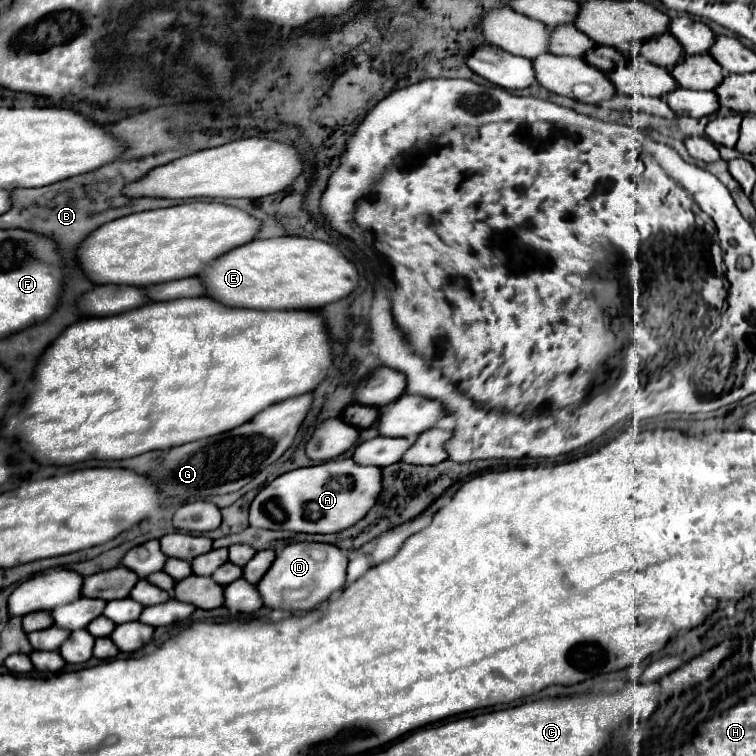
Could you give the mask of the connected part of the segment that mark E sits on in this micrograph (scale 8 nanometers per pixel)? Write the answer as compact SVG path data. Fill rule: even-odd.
M302 236L252 240L214 260L200 276L208 296L226 306L256 310L324 308L326 304L346 298L358 286L358 270L340 248Z

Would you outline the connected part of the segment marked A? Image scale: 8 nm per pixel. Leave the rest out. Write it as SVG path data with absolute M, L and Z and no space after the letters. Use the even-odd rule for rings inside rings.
M352 458L286 472L264 486L250 506L250 526L292 530L306 534L332 534L354 526L380 494L380 468L360 466Z

